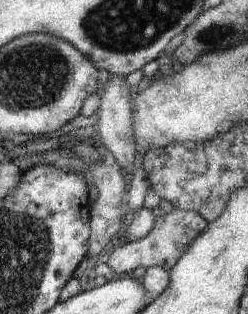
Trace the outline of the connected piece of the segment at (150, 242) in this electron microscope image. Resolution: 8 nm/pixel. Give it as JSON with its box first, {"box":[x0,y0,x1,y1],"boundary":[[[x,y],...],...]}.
{"box":[106,207,208,274],"boundary":[[[173,207],[169,213],[163,212],[155,219],[153,230],[141,240],[126,242],[121,247],[117,247],[107,258],[106,263],[114,273],[131,274],[135,268],[149,268],[153,266],[163,267],[167,270],[177,264],[177,260],[185,254],[197,236],[206,230],[208,222],[199,216],[197,212],[179,210]]]}

